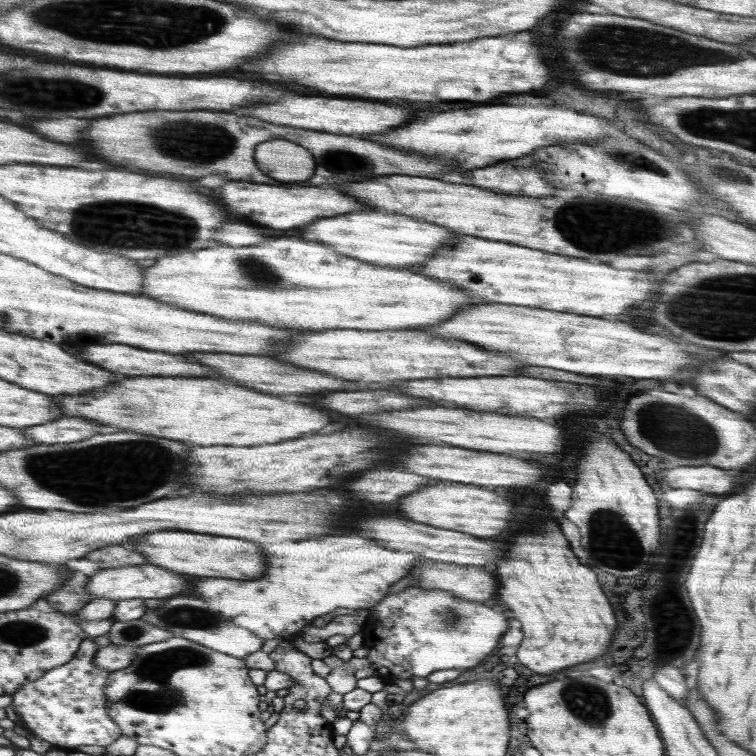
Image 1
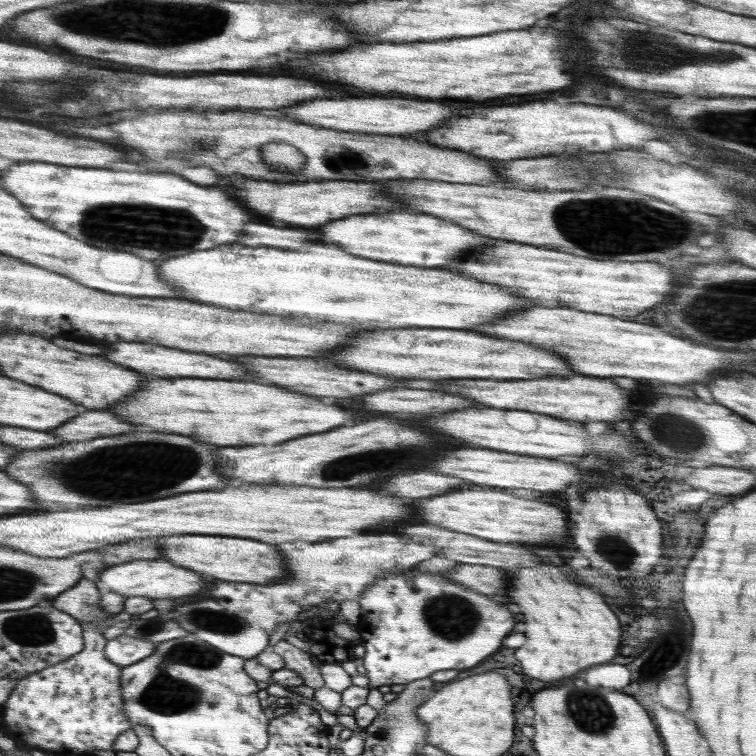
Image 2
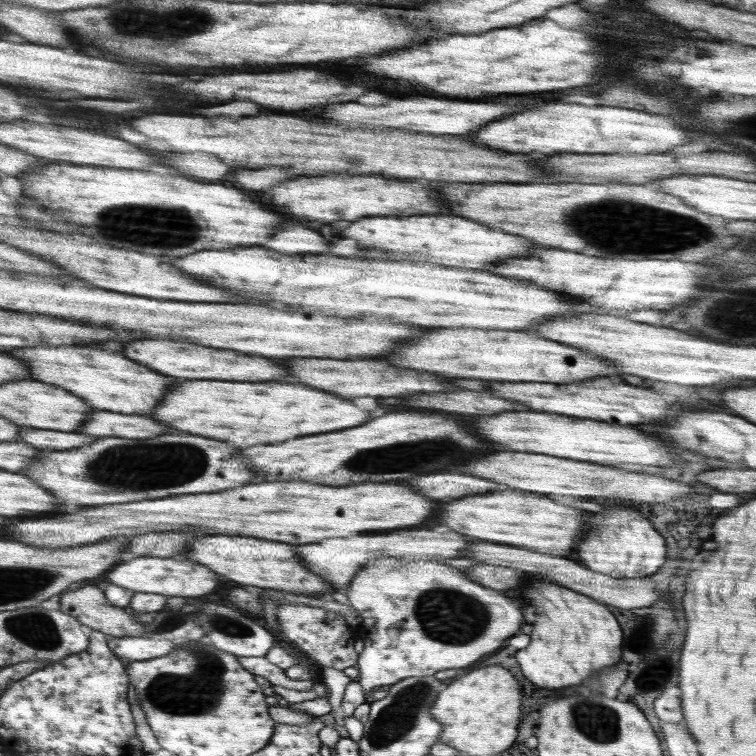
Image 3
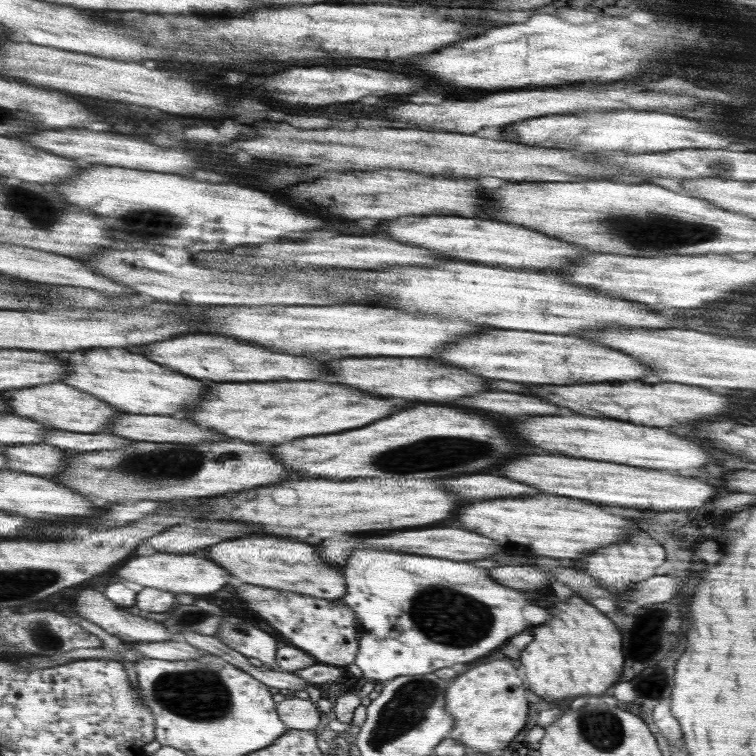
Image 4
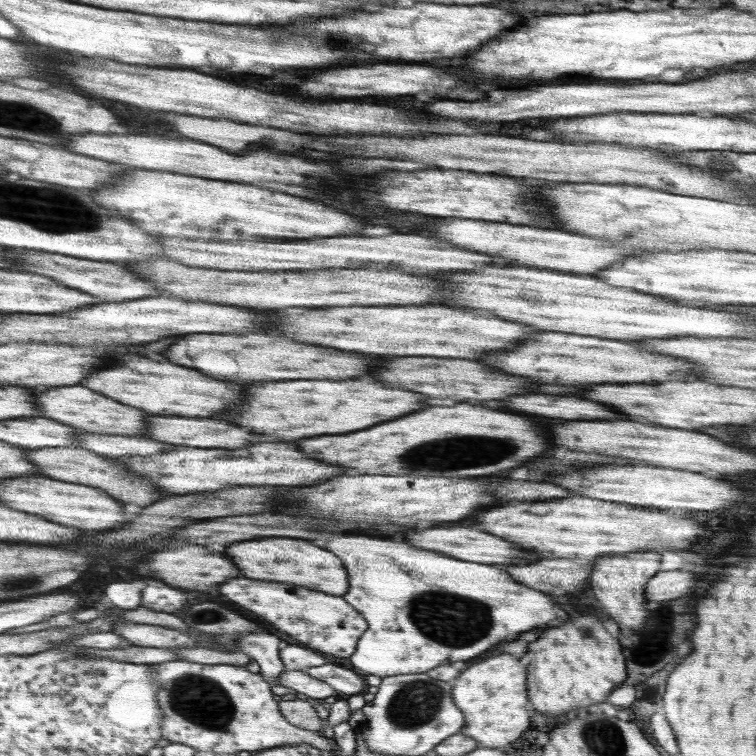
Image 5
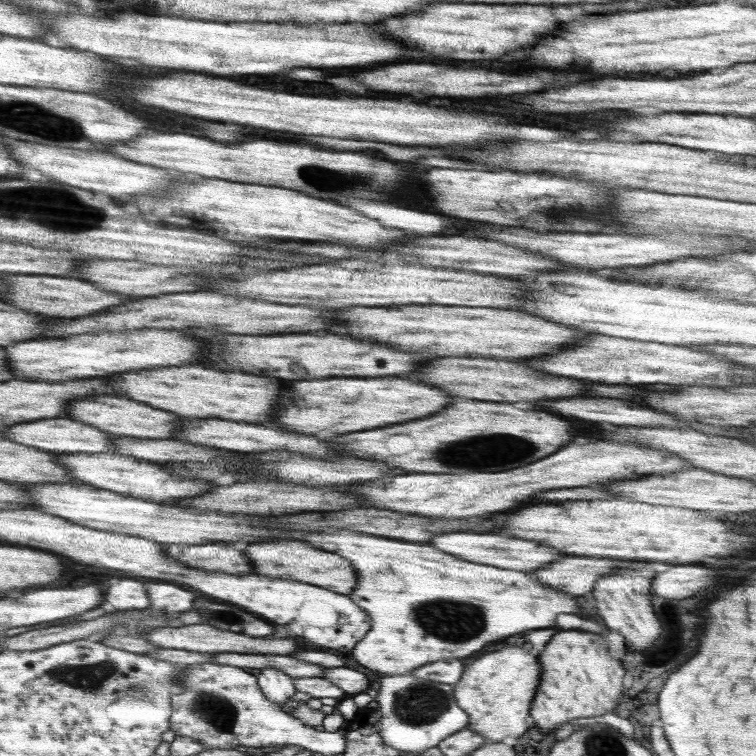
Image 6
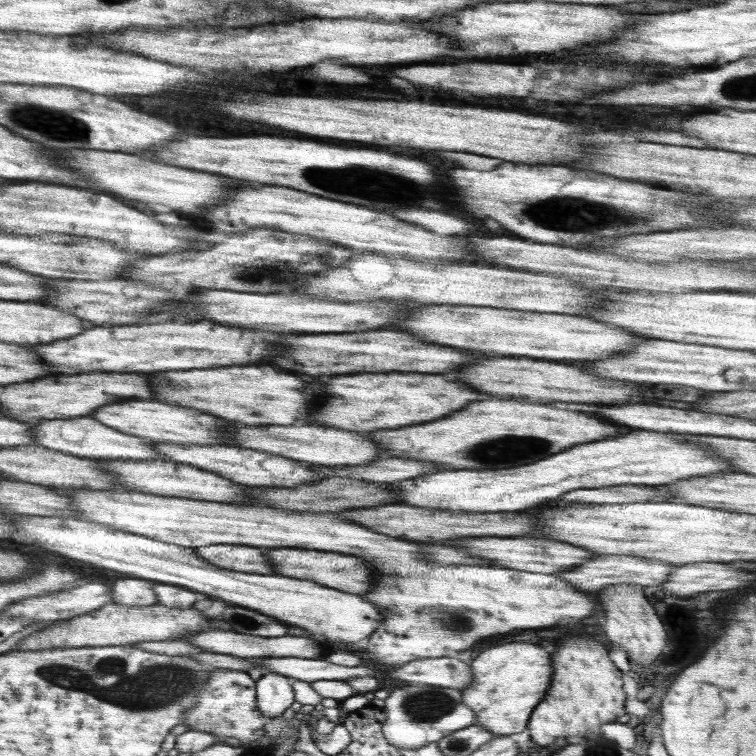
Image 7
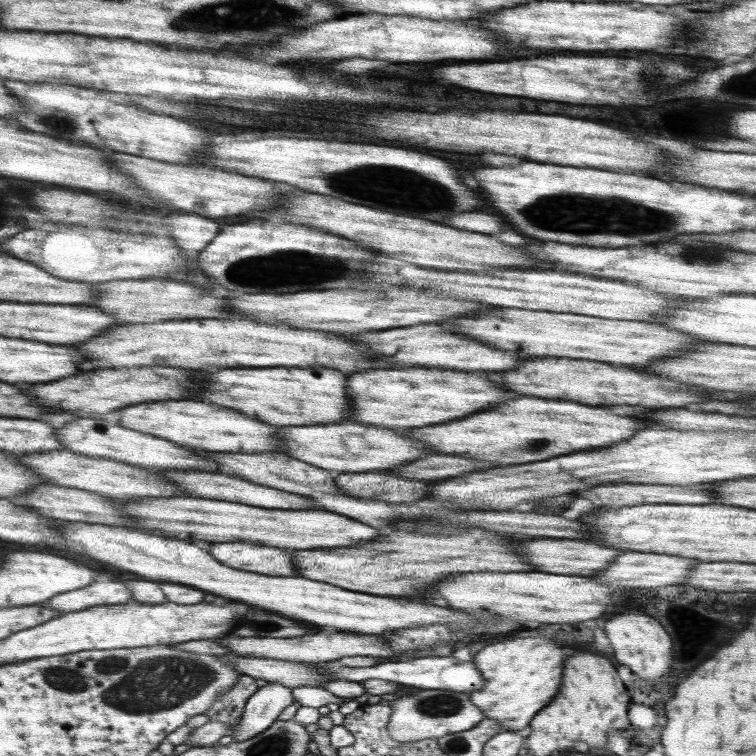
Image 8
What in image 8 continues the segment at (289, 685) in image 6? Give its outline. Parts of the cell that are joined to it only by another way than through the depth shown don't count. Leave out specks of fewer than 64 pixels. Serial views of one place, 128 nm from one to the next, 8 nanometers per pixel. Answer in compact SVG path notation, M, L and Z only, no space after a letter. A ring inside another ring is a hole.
M268 682L268 685L258 688L248 701L246 701L240 721L234 725L232 733L228 733L232 736L232 743L250 740L250 738L254 738L257 734L270 728L272 723L278 720L278 715L284 708L293 702L292 689L288 688L288 686L282 686L282 684L278 684L278 682Z

